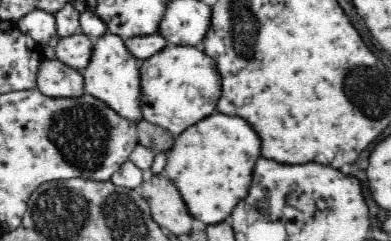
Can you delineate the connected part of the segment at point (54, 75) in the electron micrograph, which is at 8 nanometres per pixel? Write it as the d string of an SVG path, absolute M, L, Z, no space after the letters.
M47 59L38 72L38 89L47 96L79 98L85 92L84 74L59 59Z

